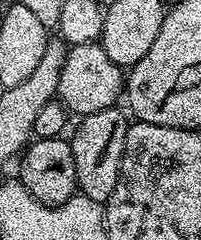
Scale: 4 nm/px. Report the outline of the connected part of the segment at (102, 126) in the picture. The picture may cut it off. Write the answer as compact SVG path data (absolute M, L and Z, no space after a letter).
M121 108L105 109L95 113L85 114L82 121L74 129L74 137L69 138L72 147L72 159L76 159L76 179L78 180L78 193L83 197L105 203L112 195L112 190L116 187L116 179L120 179L120 163L124 155L124 139L126 138L126 126L128 117L125 112L121 113Z

